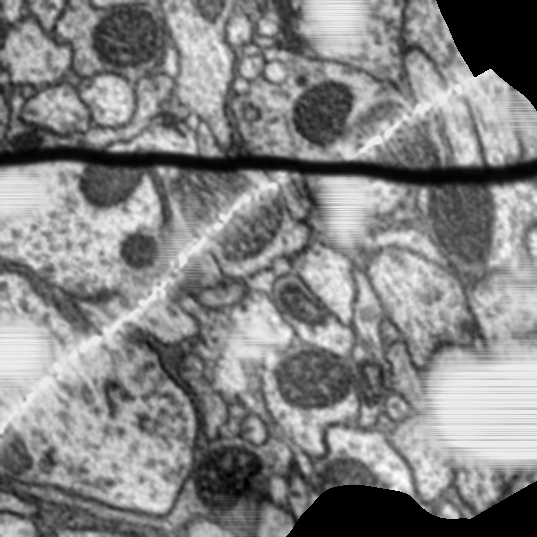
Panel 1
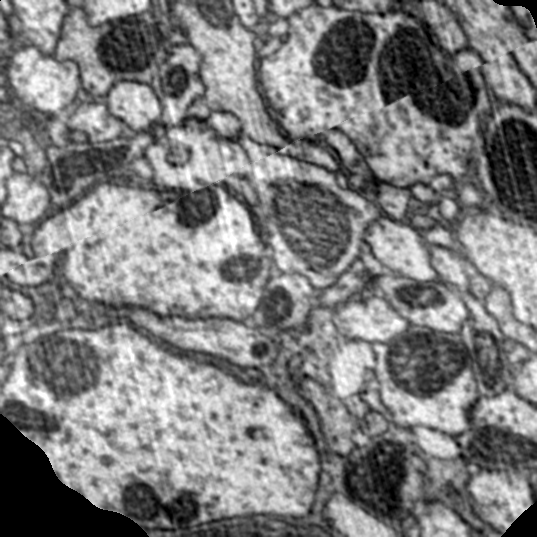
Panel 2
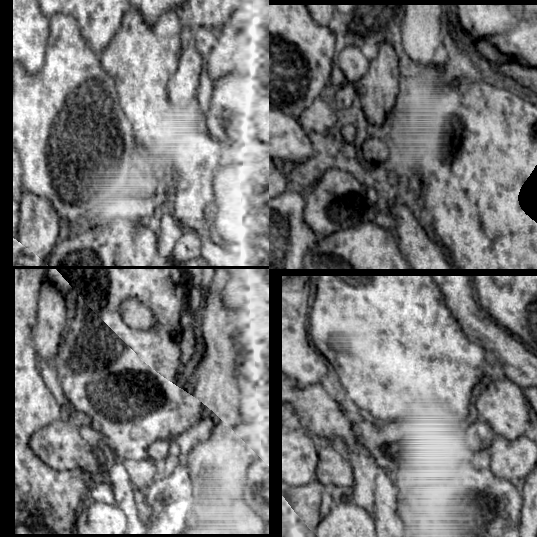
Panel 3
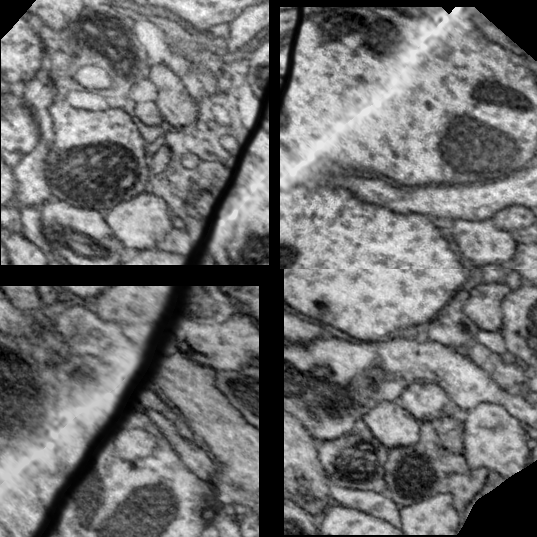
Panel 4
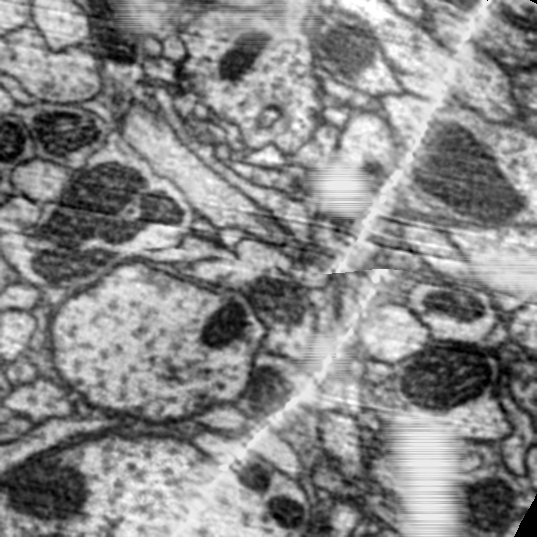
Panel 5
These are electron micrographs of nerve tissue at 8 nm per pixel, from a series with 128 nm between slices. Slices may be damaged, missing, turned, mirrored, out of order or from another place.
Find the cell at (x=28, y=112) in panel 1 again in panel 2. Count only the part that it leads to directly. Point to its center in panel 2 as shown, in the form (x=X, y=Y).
(x=93, y=119)

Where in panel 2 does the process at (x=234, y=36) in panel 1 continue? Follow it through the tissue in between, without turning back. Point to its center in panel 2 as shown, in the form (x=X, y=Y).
(x=242, y=5)

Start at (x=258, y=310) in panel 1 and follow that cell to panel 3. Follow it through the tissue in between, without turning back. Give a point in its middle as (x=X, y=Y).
(x=278, y=135)

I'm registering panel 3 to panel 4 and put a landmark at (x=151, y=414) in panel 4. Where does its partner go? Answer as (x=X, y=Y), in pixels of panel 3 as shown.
(x=171, y=309)

